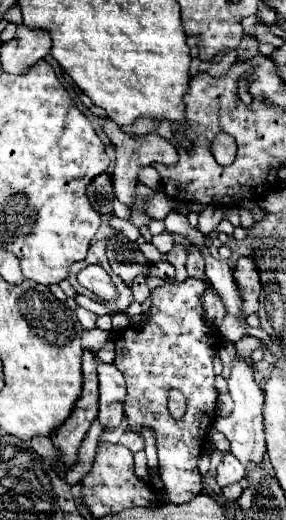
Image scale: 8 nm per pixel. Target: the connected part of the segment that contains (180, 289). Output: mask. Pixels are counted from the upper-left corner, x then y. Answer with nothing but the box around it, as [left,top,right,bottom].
[113,278,217,504]

